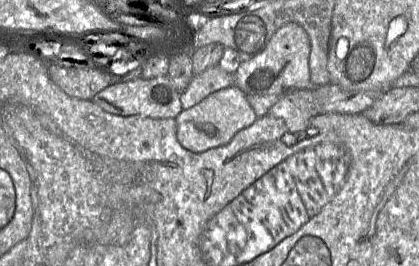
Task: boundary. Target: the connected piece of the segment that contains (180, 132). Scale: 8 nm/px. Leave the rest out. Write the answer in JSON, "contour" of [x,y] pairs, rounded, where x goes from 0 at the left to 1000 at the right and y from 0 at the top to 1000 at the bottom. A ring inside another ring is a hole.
{"contour":[[[551,320],[504,350],[461,402],[434,414],[418,444],[422,523],[437,556],[461,575],[482,575],[547,538],[566,496],[601,470],[613,447],[589,357],[566,323]]]}

